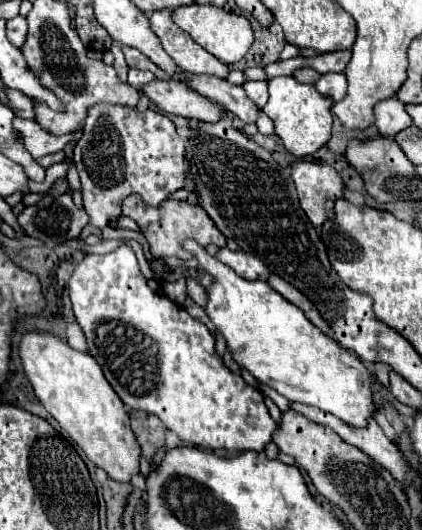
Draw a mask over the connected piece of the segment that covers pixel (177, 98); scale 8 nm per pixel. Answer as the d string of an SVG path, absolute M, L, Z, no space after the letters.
M153 80L143 88L145 96L159 106L159 110L183 118L195 118L203 122L219 122L223 116L233 116L223 104L201 96L179 80Z

